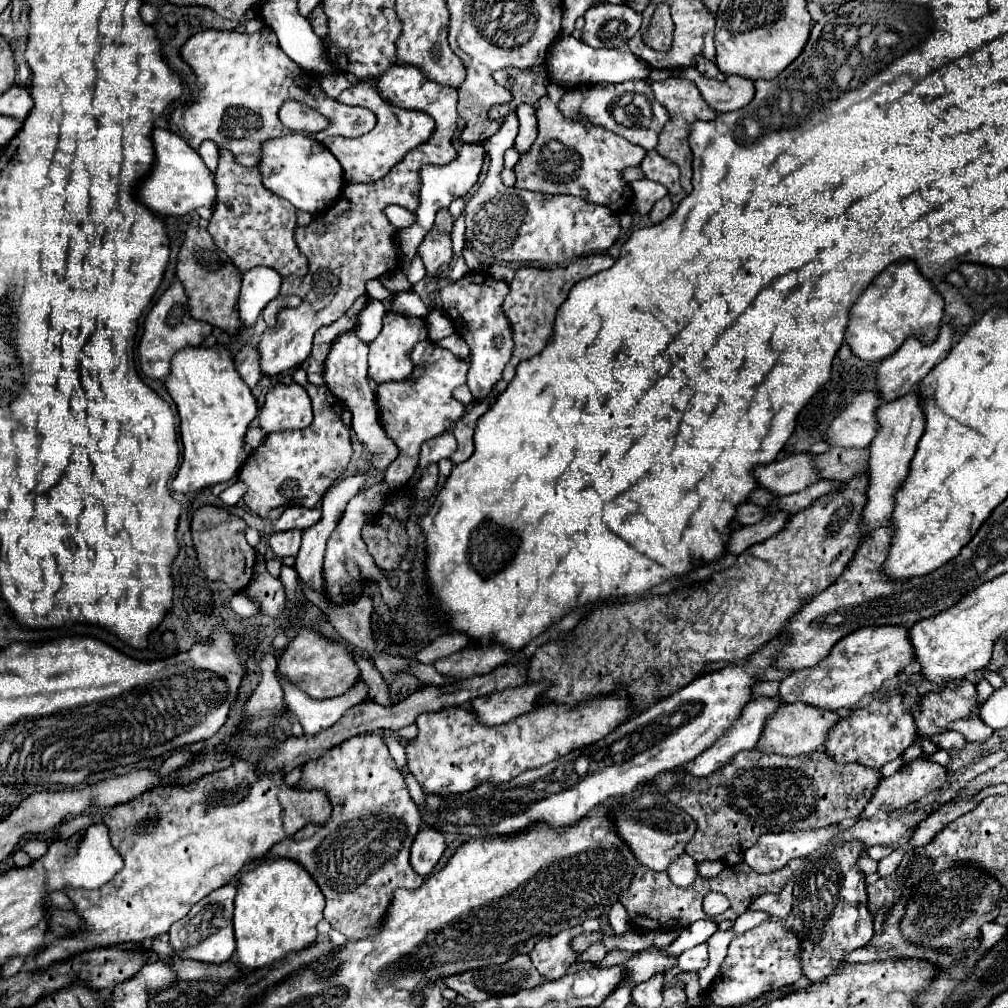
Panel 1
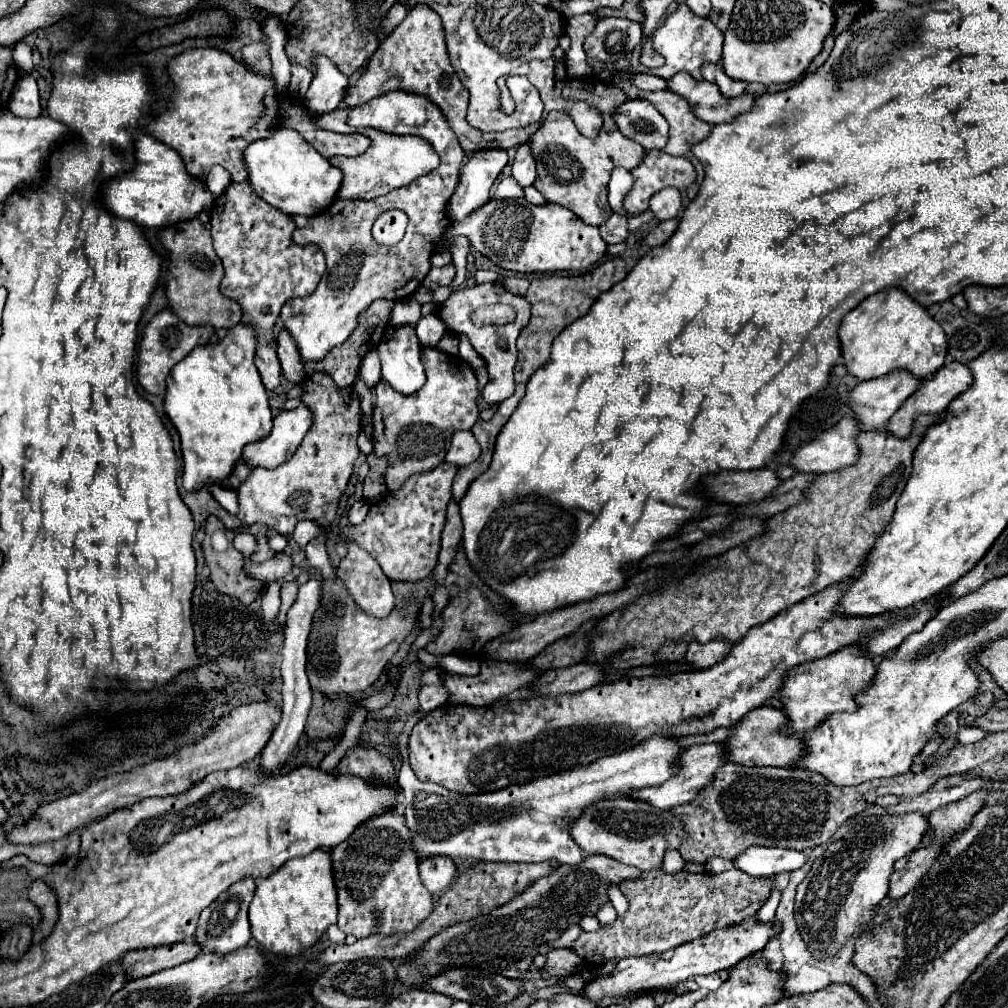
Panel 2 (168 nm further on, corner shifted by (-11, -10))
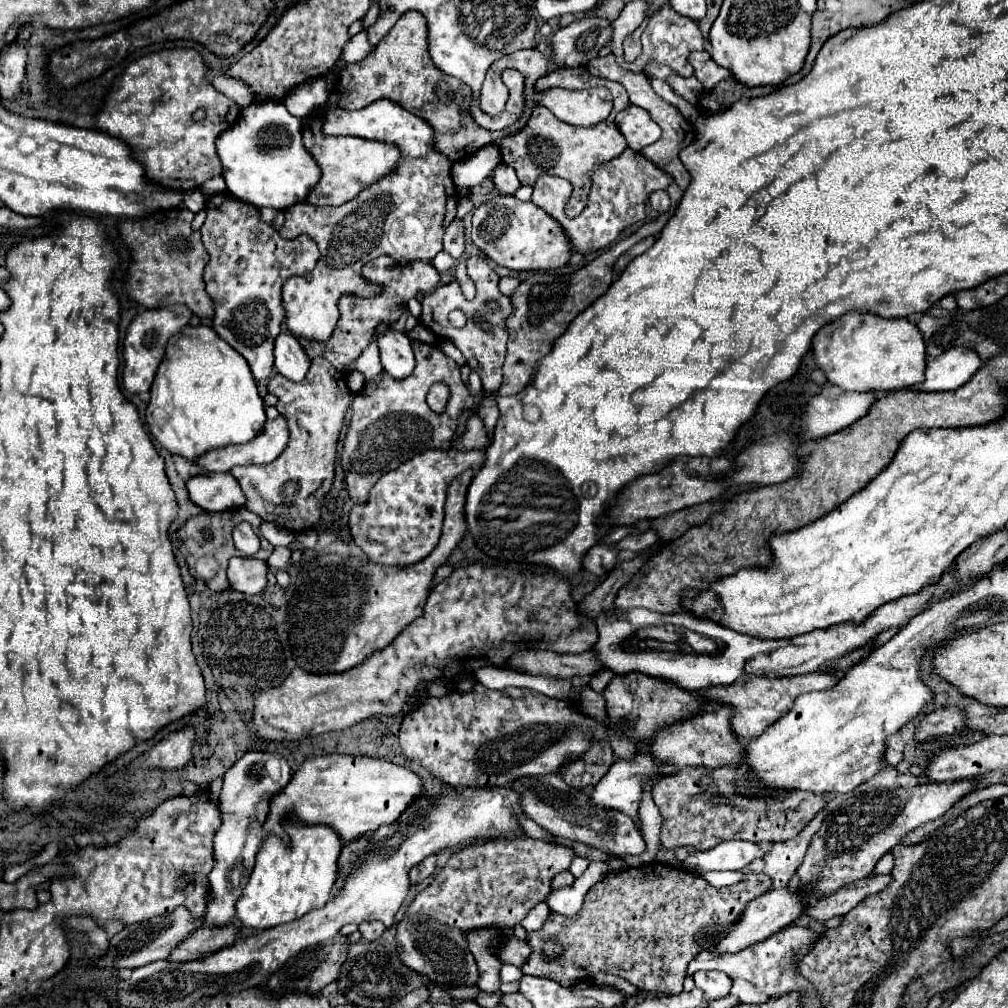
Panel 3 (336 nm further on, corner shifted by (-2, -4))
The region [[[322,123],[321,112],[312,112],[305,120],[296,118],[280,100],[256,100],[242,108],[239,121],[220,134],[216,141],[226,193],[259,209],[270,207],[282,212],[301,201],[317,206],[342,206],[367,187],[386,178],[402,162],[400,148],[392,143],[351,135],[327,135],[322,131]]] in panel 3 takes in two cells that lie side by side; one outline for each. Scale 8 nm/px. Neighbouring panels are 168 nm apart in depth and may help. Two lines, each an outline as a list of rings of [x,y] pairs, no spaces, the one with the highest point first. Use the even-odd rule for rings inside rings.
[[[256,100],[242,108],[239,121],[216,141],[226,193],[259,209],[270,207],[282,212],[306,201],[322,174],[303,144],[304,121],[292,116],[280,100]]]
[[[312,112],[304,121],[302,130],[302,140],[305,148],[315,158],[315,162],[321,168],[321,181],[313,188],[306,198],[306,202],[317,206],[342,206],[346,202],[353,200],[359,193],[371,185],[375,185],[379,180],[386,178],[402,162],[400,148],[392,143],[380,142],[379,140],[369,140],[351,135],[327,135],[323,133],[321,124],[323,123],[323,114],[321,112]]]

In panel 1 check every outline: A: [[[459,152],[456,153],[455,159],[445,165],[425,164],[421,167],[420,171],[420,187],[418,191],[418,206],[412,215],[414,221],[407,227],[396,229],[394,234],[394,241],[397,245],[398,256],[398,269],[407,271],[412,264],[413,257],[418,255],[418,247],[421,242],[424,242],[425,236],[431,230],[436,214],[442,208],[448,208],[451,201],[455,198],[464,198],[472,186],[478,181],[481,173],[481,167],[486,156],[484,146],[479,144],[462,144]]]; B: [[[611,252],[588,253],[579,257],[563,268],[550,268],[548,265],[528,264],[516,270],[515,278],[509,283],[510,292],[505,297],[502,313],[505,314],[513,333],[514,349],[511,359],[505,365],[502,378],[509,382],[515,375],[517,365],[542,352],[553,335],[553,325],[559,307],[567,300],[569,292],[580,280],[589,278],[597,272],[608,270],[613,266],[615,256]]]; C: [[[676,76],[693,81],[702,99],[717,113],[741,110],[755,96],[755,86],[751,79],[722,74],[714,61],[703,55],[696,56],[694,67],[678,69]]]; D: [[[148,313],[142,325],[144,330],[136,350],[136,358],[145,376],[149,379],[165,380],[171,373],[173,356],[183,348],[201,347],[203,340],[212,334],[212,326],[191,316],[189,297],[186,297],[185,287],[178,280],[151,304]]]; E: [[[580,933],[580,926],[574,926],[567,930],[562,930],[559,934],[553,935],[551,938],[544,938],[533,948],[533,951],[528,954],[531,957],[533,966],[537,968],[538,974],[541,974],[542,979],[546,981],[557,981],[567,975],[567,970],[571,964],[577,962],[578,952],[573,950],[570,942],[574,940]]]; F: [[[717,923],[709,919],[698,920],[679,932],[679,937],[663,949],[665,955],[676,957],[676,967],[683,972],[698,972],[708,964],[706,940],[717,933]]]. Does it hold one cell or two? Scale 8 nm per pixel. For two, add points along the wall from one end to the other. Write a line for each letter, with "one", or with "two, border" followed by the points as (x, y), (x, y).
A: one
B: one
C: two, border (693, 67), (705, 77), (721, 80), (726, 76)
D: one
E: one
F: two, border (705, 942), (702, 941), (688, 947), (675, 956)

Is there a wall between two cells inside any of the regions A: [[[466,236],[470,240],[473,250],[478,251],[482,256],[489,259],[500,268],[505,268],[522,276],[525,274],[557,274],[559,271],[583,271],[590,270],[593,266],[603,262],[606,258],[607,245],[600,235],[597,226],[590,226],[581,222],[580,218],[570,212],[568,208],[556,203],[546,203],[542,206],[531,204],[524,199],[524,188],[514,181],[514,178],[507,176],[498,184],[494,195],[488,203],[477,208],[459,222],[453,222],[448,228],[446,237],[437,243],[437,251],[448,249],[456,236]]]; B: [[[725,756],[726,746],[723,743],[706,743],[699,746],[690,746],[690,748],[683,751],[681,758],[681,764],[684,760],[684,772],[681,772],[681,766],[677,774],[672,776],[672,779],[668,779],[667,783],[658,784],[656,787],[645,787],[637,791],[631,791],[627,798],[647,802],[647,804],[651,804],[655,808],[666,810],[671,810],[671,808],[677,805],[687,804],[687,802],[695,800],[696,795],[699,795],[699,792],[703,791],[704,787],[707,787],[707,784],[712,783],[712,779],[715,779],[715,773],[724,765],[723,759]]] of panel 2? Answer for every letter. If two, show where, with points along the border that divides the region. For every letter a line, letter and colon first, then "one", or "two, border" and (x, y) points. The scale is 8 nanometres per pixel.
A: two, border (491, 199), (507, 199), (523, 199)
B: one

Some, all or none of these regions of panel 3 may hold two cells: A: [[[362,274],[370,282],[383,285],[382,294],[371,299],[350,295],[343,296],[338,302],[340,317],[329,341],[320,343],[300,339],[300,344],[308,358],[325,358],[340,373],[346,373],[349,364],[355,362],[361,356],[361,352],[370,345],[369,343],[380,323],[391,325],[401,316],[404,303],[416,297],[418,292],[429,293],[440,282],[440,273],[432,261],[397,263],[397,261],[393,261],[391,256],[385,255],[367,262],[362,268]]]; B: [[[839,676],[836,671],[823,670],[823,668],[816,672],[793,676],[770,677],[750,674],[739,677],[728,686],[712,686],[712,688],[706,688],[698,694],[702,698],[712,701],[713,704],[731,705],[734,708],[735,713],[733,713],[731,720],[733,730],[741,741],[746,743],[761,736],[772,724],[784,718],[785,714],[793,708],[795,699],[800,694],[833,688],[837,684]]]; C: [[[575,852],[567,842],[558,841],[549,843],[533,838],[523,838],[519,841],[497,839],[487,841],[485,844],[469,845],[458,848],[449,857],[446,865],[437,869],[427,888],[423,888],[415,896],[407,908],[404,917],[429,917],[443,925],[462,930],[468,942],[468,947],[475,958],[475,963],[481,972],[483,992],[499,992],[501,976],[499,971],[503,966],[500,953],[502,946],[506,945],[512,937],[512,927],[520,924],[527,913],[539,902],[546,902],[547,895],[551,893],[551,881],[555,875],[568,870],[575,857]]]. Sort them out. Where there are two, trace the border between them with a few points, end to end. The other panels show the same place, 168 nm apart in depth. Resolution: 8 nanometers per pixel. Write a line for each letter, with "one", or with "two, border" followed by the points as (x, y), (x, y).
A: one
B: one
C: two, border (511, 927), (499, 925), (472, 927), (464, 933)

